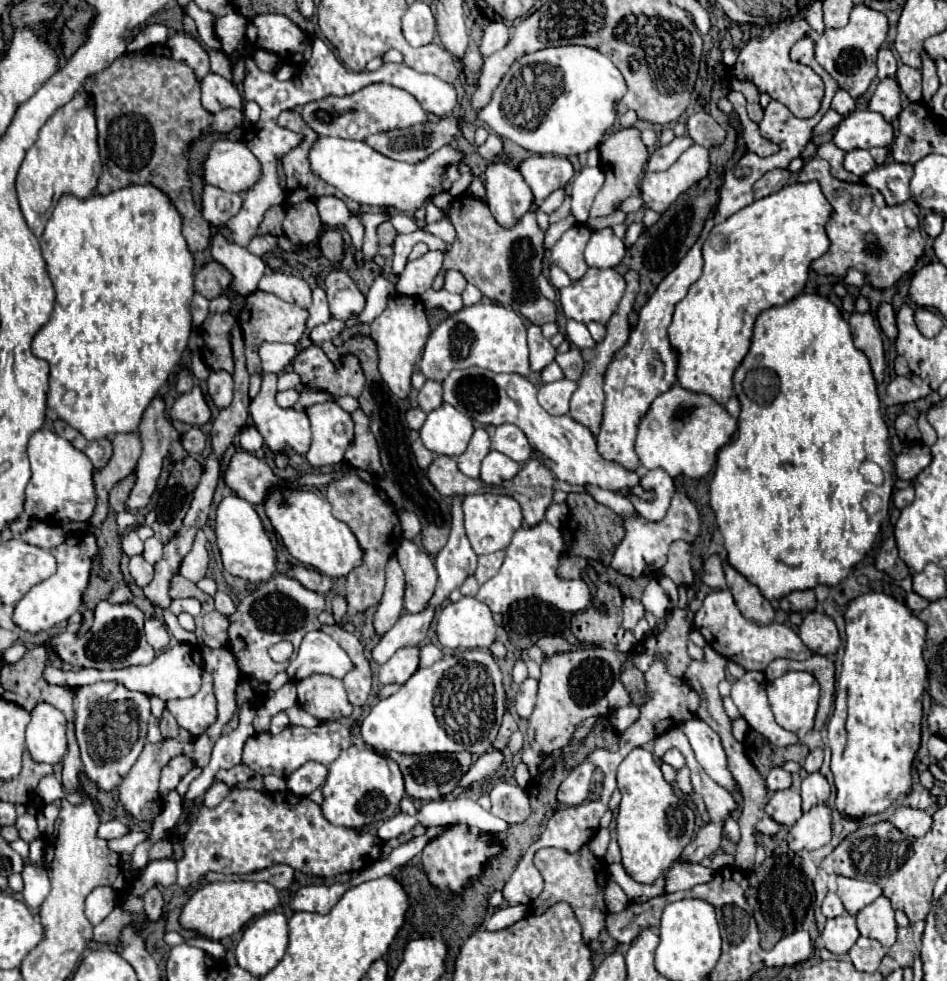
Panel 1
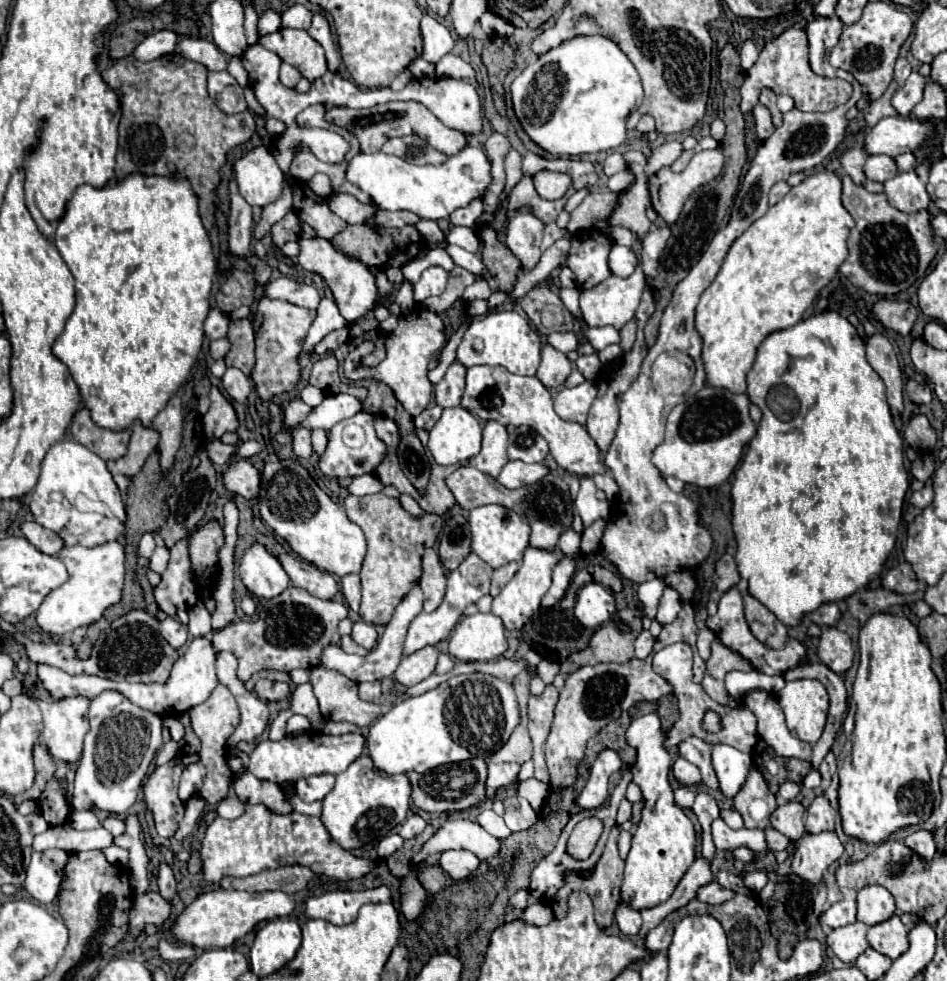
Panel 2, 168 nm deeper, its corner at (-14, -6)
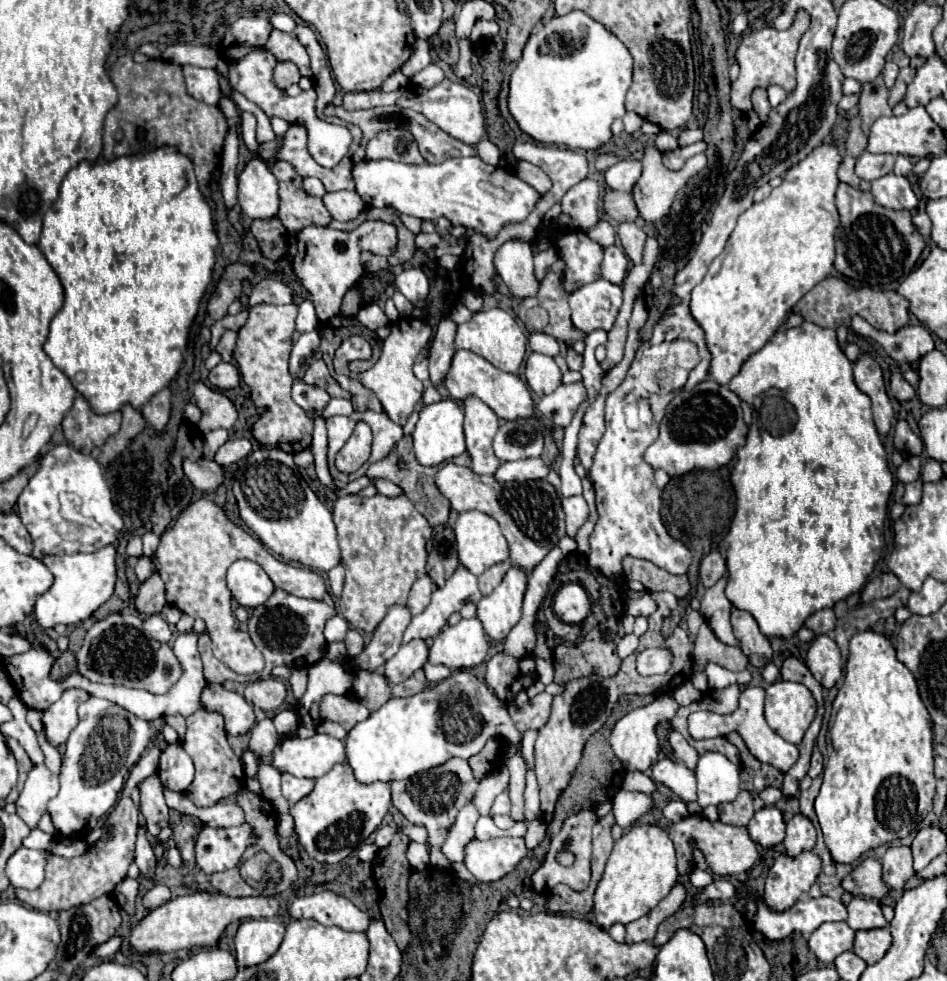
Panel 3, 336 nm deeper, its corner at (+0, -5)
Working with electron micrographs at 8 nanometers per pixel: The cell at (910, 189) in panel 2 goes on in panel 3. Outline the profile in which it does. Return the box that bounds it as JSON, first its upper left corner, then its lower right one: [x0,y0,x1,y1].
[872,174,918,210]

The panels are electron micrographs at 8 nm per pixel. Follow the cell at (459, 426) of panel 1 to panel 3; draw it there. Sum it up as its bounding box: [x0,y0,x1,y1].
[412,398,466,466]

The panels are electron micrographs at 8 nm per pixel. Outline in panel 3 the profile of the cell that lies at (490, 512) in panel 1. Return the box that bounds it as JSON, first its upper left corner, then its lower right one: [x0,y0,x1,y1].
[454,510,508,576]

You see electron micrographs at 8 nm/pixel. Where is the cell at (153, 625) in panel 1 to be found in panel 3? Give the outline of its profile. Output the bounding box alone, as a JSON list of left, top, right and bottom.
[144,614,172,642]

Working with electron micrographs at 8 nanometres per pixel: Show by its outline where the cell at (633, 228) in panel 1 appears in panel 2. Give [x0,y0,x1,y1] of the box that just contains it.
[580,263,646,329]

